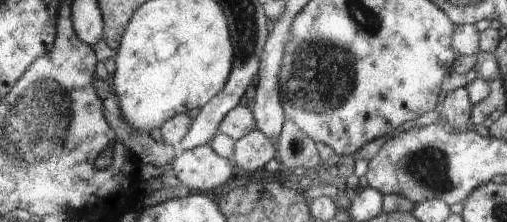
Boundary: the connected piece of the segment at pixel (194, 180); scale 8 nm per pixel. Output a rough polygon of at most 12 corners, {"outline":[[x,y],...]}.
{"outline":[[210,143],[184,151],[173,168],[191,192],[224,186],[234,172]]}

